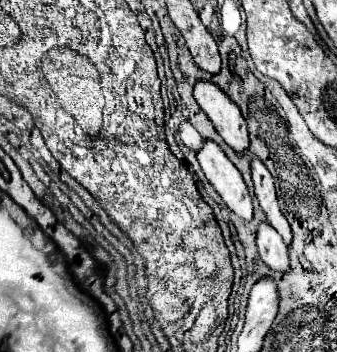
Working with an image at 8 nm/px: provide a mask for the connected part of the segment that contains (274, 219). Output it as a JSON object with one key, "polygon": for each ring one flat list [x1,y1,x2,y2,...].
{"polygon":[[257,157,251,159,251,173,253,173,253,185,255,185,255,195,259,199,261,209,267,215,267,221,279,231,279,235,283,237,283,241,289,245,291,243,291,227,289,221,285,219,285,215,279,209,277,203,277,191,275,191,275,183,273,177,269,173,269,169,265,167,265,163]]}

